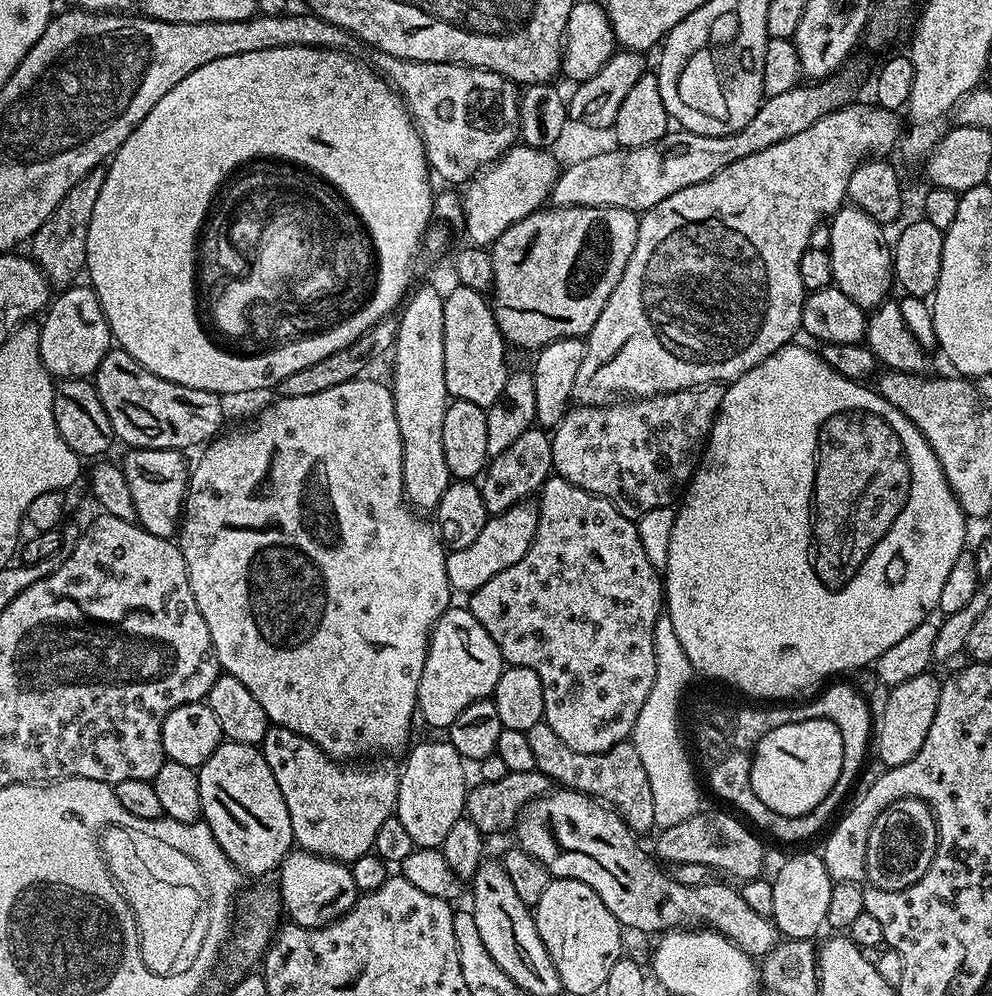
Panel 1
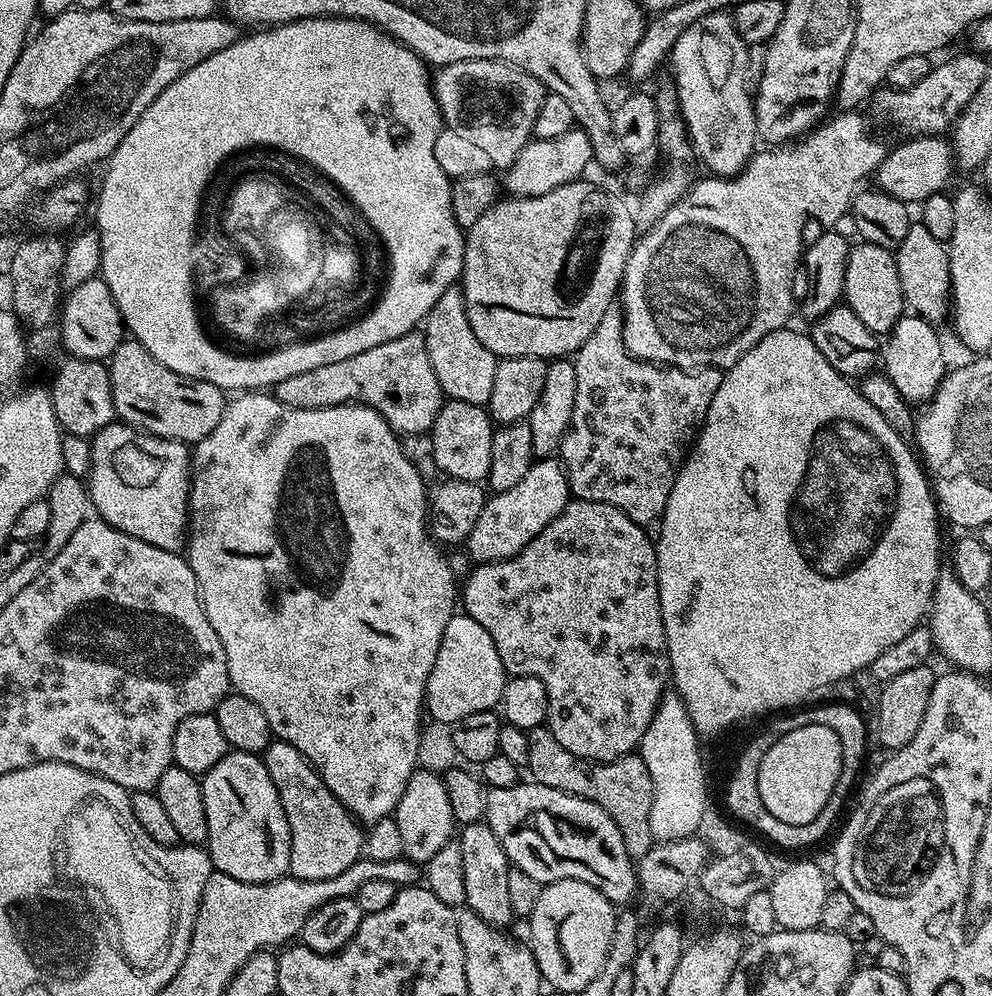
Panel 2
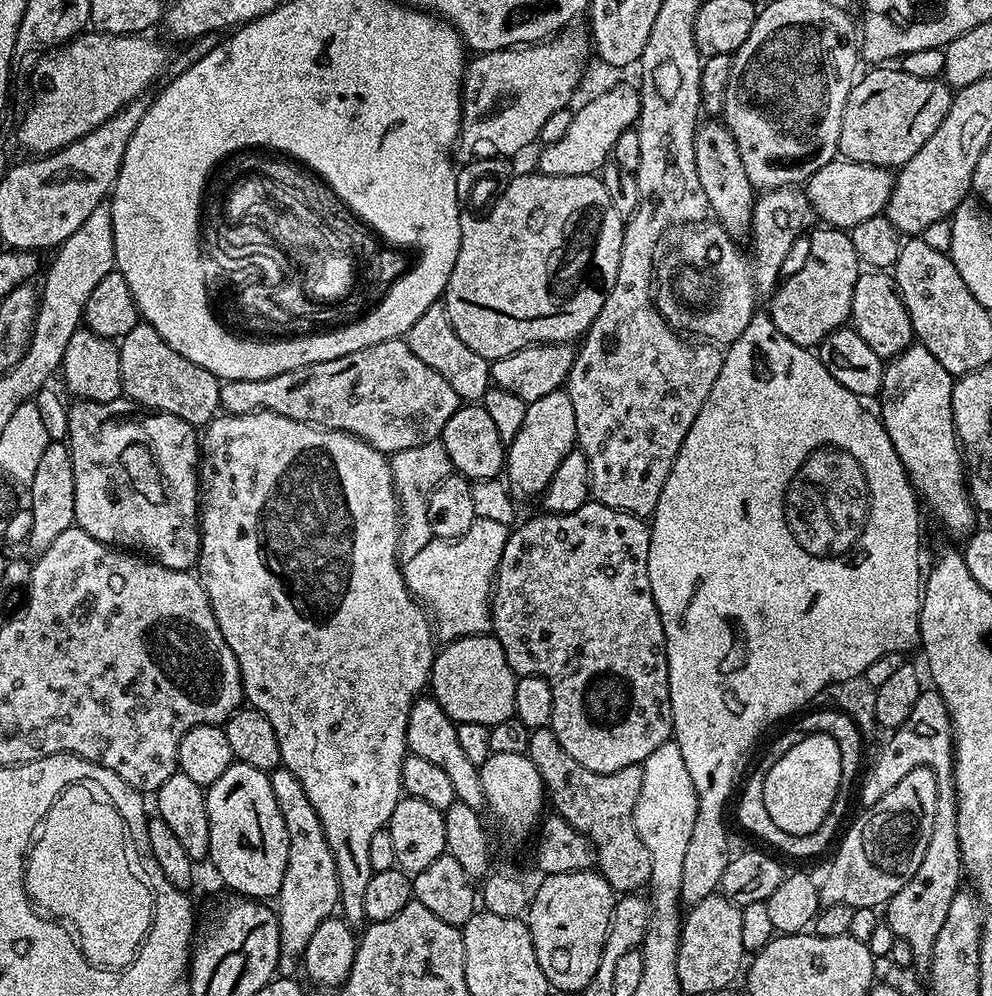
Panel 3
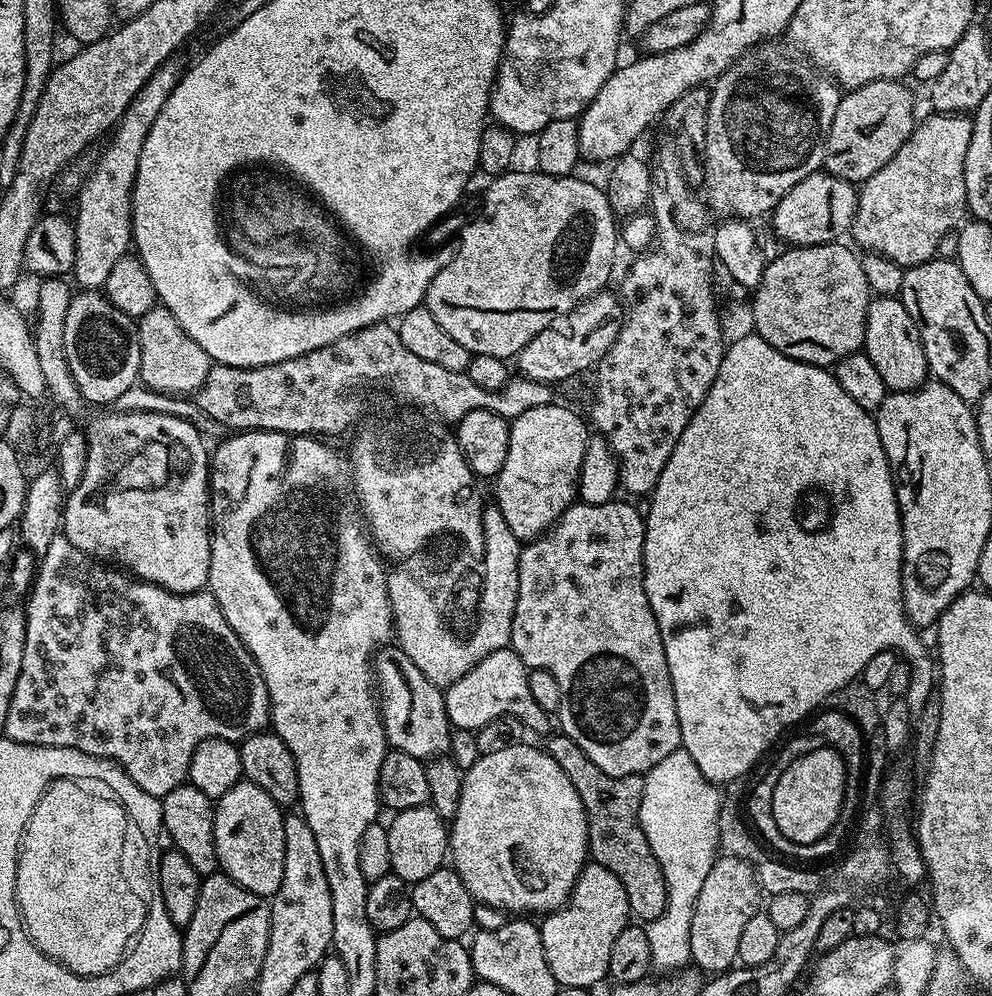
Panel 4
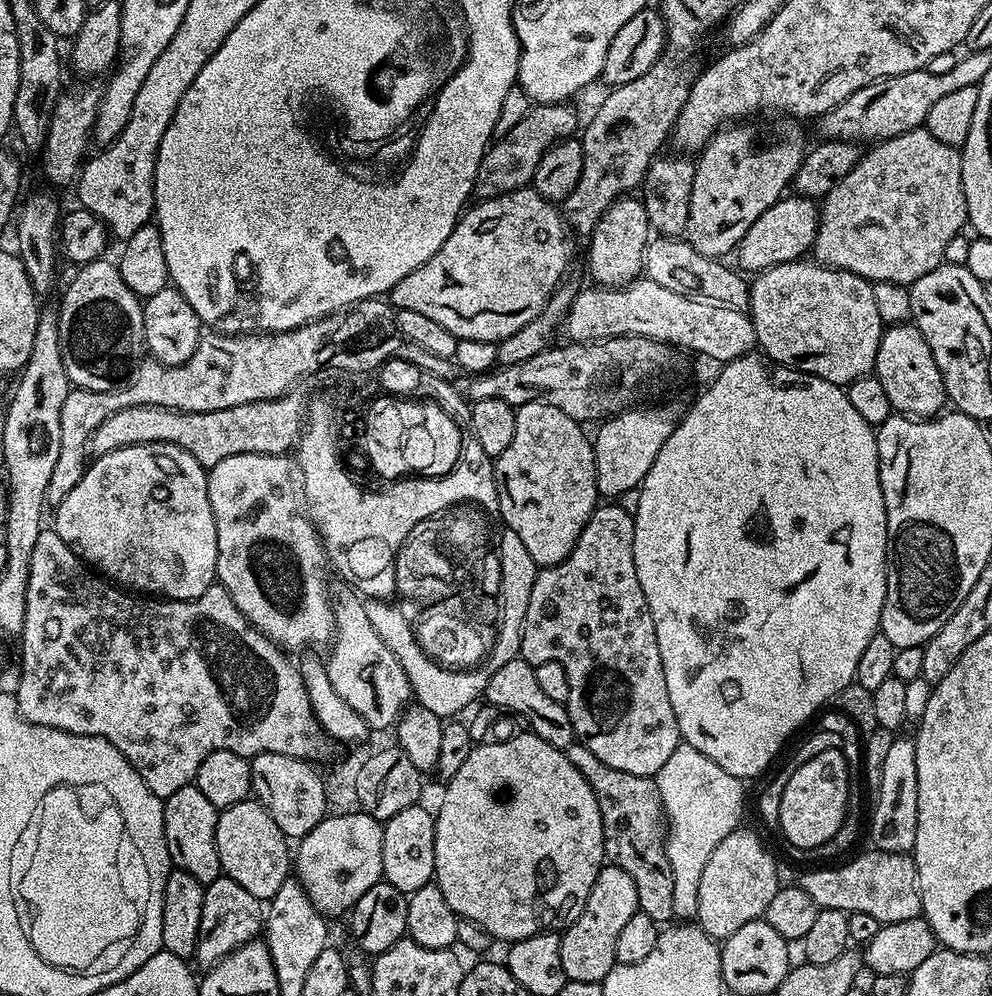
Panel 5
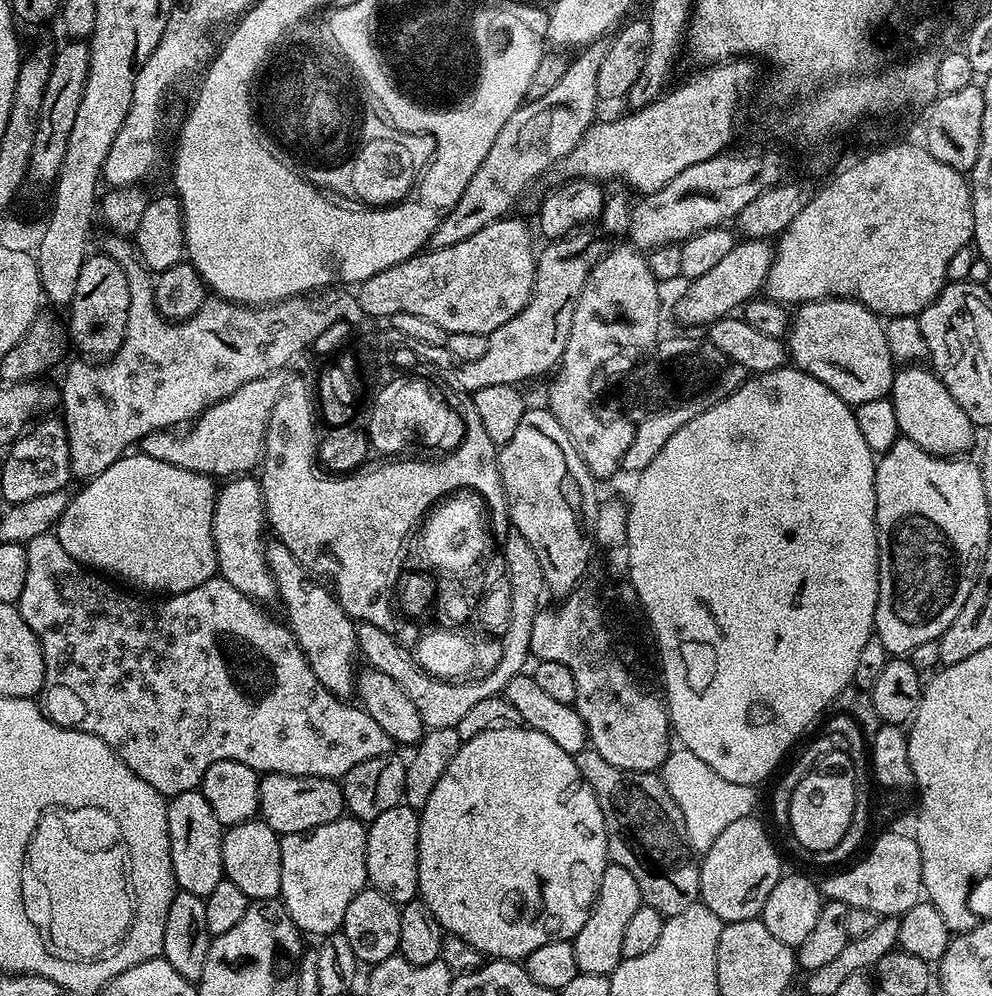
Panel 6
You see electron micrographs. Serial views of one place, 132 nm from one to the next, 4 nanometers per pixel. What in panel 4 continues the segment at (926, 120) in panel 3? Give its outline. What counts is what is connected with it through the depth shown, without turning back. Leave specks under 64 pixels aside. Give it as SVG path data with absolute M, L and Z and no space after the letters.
M875 80L845 91L830 122L823 171L857 186L863 184L902 150L917 123L916 100L900 80Z

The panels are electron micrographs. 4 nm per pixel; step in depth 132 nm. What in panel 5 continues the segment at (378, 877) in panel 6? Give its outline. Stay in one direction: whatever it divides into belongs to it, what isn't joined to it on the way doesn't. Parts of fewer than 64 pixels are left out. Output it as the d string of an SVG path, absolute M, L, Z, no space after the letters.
M423 803L406 806L406 810L398 810L394 818L383 821L384 833L382 834L382 870L384 871L383 883L394 886L406 894L422 890L422 886L433 883L436 871L434 870L434 830L436 818L431 811L423 808Z

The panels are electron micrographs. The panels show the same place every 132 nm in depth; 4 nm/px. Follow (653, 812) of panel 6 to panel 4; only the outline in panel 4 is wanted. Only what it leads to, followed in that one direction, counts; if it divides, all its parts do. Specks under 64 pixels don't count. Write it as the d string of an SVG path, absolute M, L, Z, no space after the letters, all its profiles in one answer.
M563 734L555 735L547 737L549 740L548 744L546 743L546 751L550 758L554 758L554 762L558 762L558 766L562 766L562 770L566 770L566 778L574 782L574 790L578 790L578 798L582 798L588 823L589 857L595 863L606 866L606 870L610 870L610 874L614 874L614 878L622 882L622 890L626 890L629 913L637 921L647 922L658 918L662 910L666 910L666 878L640 825L643 775L606 774L598 770L598 766L594 766L594 762L590 762L586 754L582 754L574 738Z

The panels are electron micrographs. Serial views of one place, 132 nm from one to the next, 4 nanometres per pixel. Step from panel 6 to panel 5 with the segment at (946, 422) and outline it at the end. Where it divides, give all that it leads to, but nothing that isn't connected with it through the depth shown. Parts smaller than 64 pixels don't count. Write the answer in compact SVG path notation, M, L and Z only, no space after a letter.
M905 322L885 327L874 374L878 382L882 382L886 398L890 398L897 413L913 418L931 418L945 411L948 392L944 388L944 379L938 370L938 362L934 362L930 342L922 338L922 330L918 330L915 324Z

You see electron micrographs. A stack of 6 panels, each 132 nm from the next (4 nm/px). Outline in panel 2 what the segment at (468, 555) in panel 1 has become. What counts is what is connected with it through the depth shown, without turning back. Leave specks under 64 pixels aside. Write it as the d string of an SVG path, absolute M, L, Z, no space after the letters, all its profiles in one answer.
M533 459L530 470L526 470L524 477L514 486L510 486L510 490L492 492L485 499L482 514L478 514L478 522L474 522L474 530L470 530L466 541L466 547L469 554L473 556L473 561L476 564L493 564L499 560L514 558L534 538L538 538L538 534L542 534L542 530L546 530L546 526L550 526L550 522L558 518L558 514L562 514L569 499L568 476L564 473L564 466L559 459Z

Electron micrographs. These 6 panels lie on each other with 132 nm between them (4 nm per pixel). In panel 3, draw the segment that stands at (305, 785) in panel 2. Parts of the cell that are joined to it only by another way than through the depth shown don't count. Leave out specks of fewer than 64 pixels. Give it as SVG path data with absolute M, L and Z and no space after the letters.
M278 767L270 773L274 798L278 802L278 810L282 810L282 818L286 822L288 835L288 861L286 874L282 874L282 886L278 897L278 915L280 917L280 957L279 971L284 974L297 971L298 960L292 955L303 954L306 942L323 920L337 911L340 902L338 886L338 870L334 866L334 854L330 854L330 846L324 837L322 822L318 822L318 814L314 814L314 806L310 806L310 798L306 798L306 790L302 790L302 782L294 778L294 774L286 767Z

